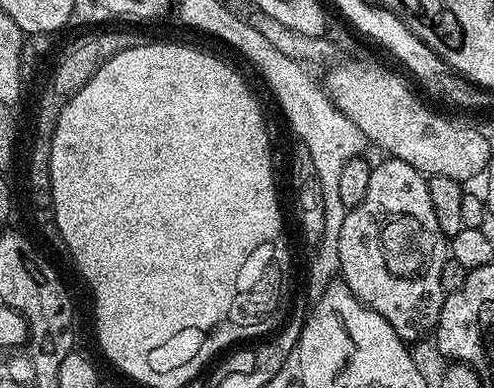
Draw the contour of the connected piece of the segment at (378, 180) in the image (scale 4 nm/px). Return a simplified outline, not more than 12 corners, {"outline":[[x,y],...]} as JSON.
{"outline":[[369,170],[340,280],[407,343],[437,328],[447,239],[424,173]]}

